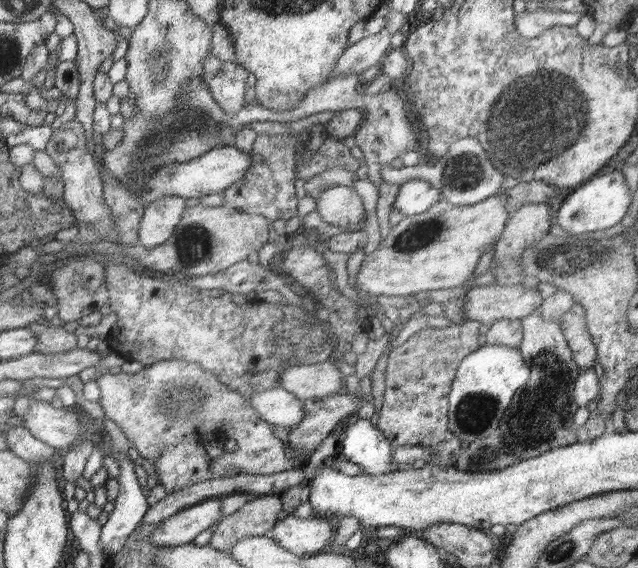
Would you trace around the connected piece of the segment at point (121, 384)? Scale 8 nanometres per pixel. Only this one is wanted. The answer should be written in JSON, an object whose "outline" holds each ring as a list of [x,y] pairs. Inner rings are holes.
{"outline":[[[163,360],[134,374],[119,372],[101,374],[95,381],[100,387],[99,403],[107,417],[113,420],[133,442],[137,453],[157,461],[163,450],[178,445],[185,439],[187,444],[203,445],[203,433],[220,433],[223,445],[242,442],[243,472],[271,475],[292,470],[298,464],[285,456],[284,443],[275,436],[273,426],[251,409],[246,396],[232,390],[211,370],[202,368],[197,362],[185,360]],[[223,422],[234,430],[232,440],[219,427]]]}

